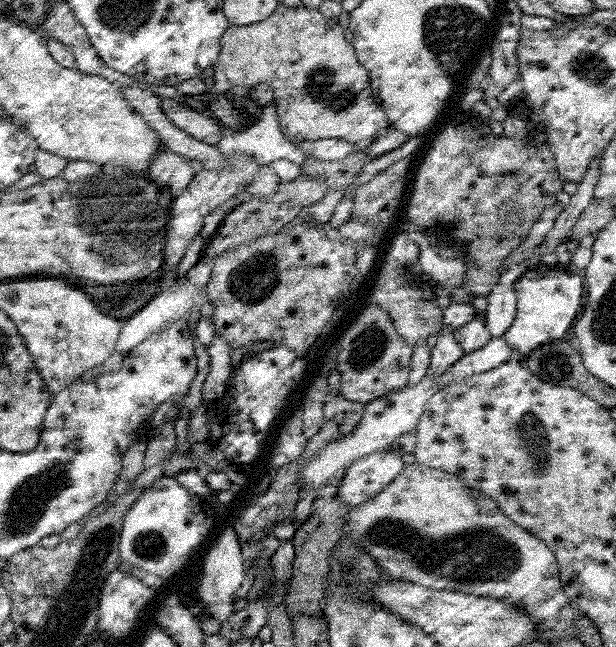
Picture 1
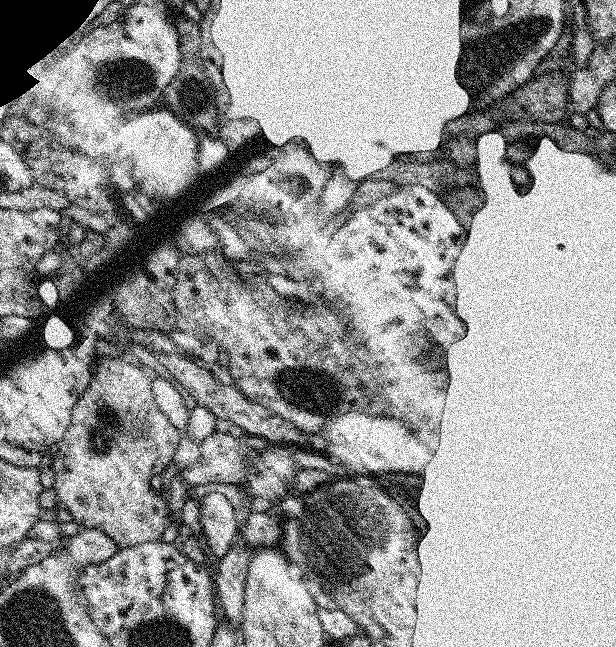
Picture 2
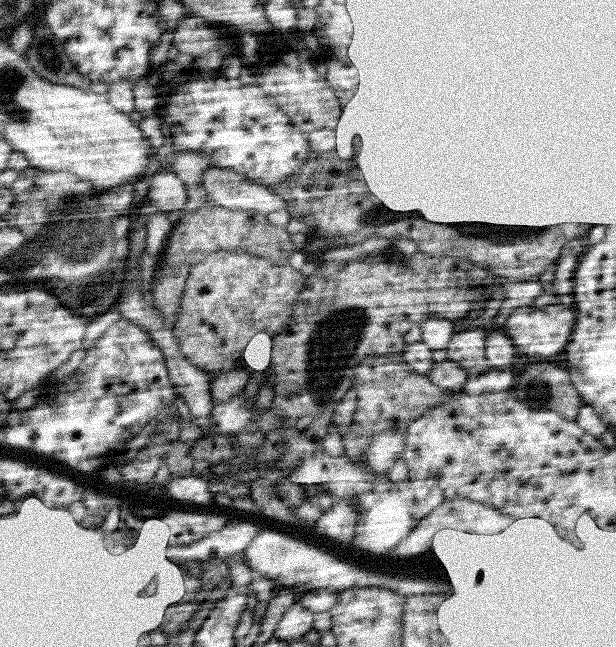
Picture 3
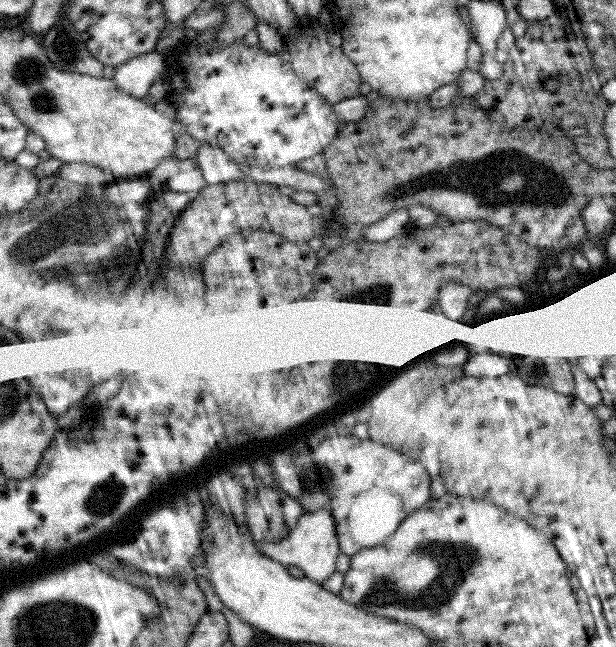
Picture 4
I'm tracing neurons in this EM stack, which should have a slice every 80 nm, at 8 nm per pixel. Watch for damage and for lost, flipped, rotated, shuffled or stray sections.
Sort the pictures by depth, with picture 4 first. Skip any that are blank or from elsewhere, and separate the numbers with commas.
4, 3, 1, 2

